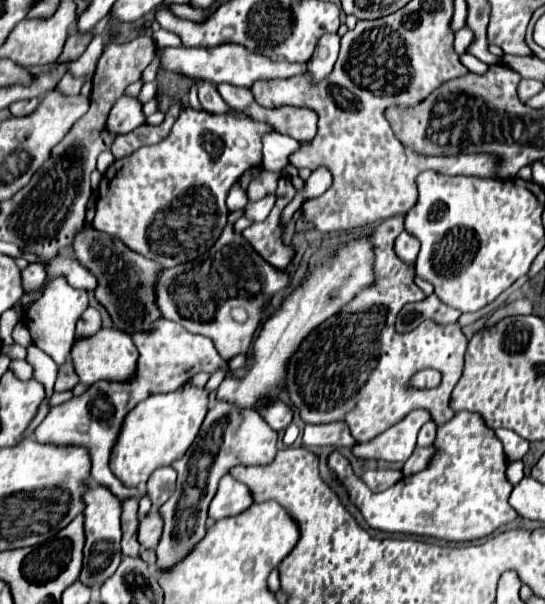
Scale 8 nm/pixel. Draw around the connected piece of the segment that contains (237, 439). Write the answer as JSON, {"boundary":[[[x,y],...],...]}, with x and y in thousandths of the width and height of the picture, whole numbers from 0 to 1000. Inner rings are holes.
{"boundary":[[[398,662],[376,695],[372,705],[343,745],[336,758],[317,765],[314,772],[325,778],[325,811],[321,818],[292,841],[292,848],[303,858],[299,887],[284,907],[288,914],[288,940],[310,937],[321,930],[321,924],[336,924],[365,891],[376,884],[376,861],[380,861],[380,841],[387,825],[398,815],[402,791],[417,785],[424,772],[450,768],[450,772],[483,772],[501,765],[508,755],[508,715],[483,699],[479,685],[468,675],[439,675],[428,666]]]}

